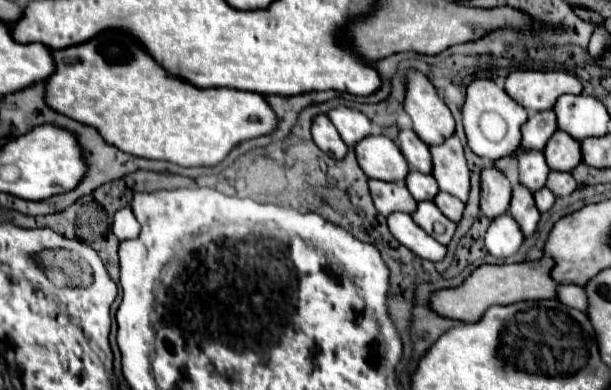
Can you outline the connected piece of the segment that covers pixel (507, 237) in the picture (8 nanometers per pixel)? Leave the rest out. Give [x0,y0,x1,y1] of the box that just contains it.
[486,213,524,259]

